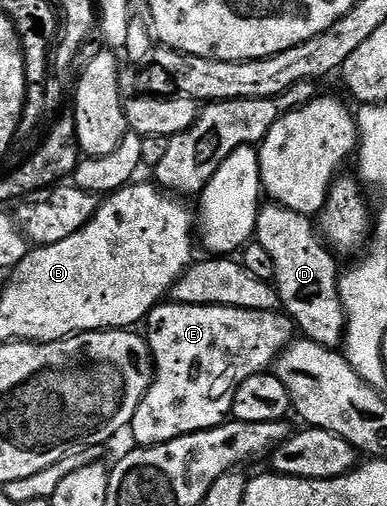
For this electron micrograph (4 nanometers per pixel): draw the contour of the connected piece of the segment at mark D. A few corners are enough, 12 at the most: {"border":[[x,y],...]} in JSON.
{"border":[[259,208],[256,240],[305,340],[346,340],[339,262],[315,222]]}

